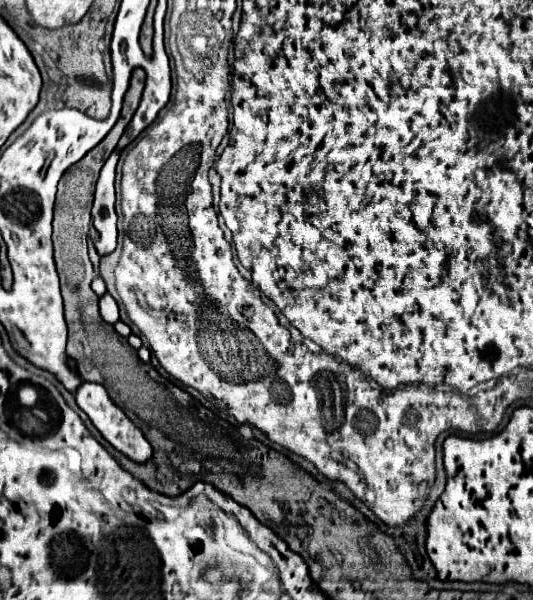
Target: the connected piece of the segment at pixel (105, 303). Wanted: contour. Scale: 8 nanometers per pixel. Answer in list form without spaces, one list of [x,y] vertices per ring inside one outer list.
[[[105,294],[99,300],[99,312],[101,312],[101,318],[109,324],[115,324],[119,320],[119,308],[117,308],[117,302],[111,298],[111,294]]]

